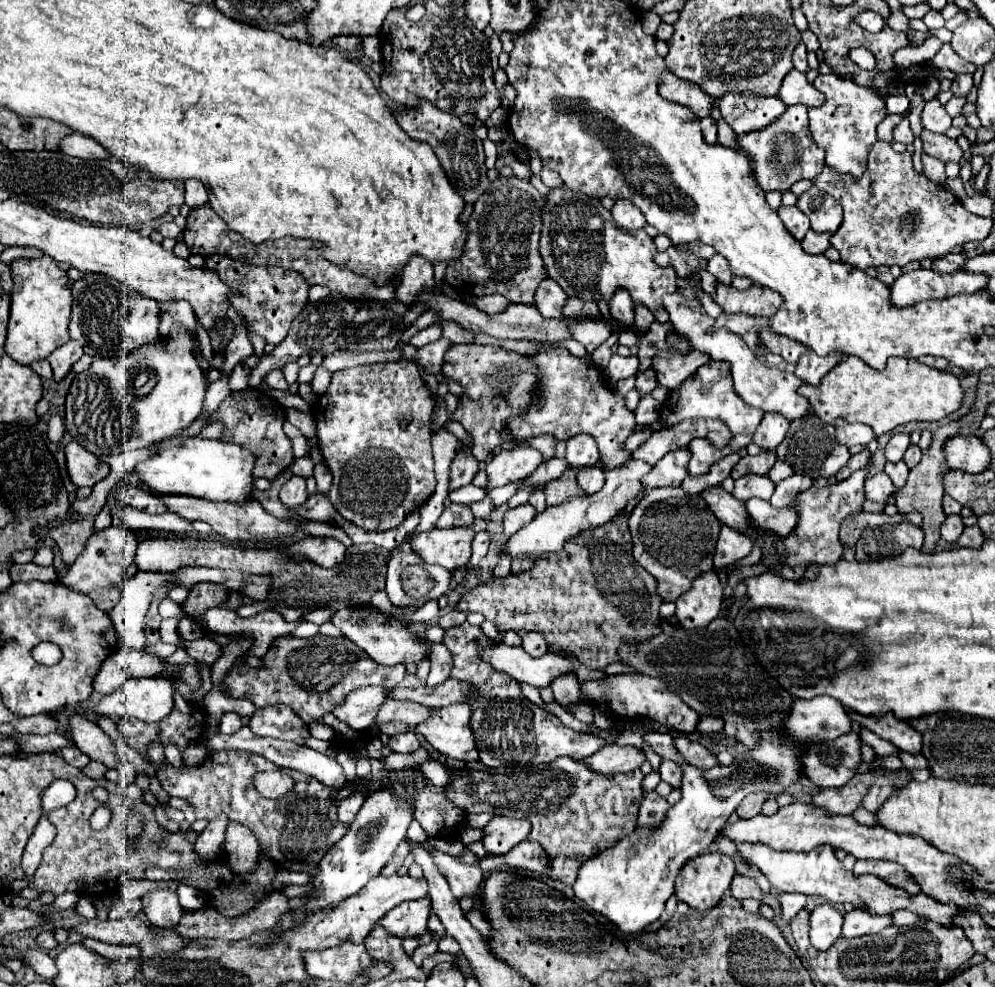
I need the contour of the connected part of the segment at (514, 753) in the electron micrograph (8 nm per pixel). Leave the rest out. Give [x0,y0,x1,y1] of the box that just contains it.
[444,623,606,769]

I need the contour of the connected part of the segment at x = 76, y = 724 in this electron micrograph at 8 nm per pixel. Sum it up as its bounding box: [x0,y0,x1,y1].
[70,715,120,769]

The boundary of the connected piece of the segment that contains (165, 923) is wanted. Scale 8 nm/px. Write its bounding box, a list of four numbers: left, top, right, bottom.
[142,889,182,927]

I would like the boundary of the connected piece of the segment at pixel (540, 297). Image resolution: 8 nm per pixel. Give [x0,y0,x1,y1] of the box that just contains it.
[534,279,566,319]

